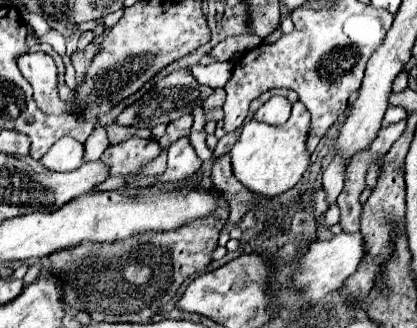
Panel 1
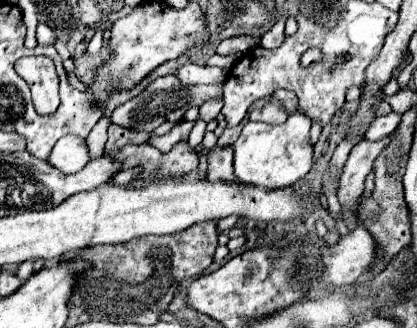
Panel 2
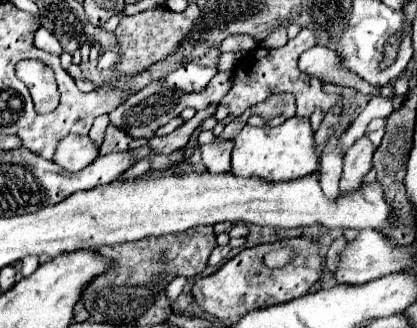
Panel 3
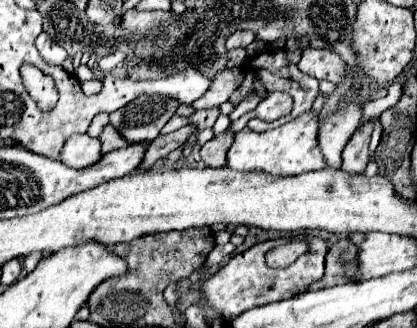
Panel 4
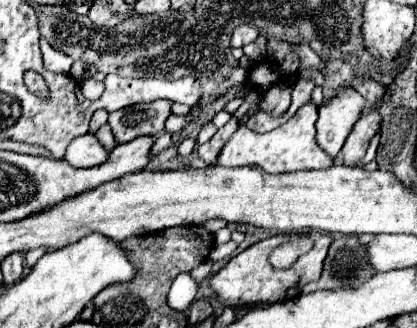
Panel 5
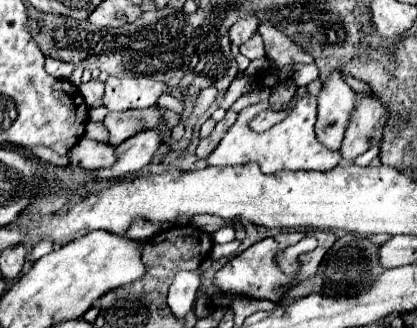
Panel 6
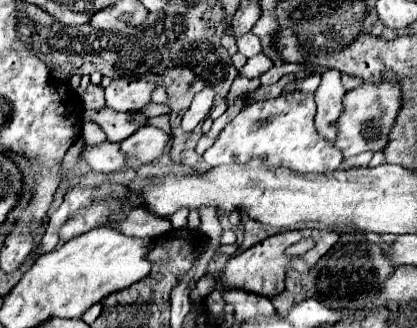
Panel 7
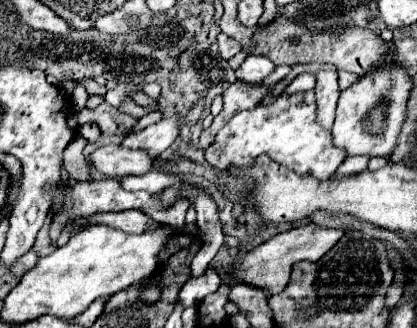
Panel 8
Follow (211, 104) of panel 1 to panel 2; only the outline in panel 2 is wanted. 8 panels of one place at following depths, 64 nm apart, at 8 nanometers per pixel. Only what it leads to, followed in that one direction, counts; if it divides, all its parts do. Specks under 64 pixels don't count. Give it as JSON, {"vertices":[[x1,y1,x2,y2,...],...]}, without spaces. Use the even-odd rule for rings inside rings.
{"vertices":[[223,96,210,99,200,107,200,119,208,123,215,119,223,107]]}

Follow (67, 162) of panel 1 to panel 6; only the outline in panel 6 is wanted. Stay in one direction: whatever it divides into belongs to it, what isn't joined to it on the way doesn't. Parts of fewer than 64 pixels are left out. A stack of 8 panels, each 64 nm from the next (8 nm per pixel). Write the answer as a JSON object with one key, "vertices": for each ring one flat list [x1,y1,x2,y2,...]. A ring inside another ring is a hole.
{"vertices":[[82,136,68,152,70,164,80,166,86,170,98,170,98,168,108,168,116,162,114,146,112,144,102,144,96,140,90,140]]}

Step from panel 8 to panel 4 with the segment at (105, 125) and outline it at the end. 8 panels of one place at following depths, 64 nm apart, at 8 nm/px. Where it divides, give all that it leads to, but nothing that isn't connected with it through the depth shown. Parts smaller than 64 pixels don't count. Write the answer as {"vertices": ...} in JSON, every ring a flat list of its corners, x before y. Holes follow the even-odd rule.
{"vertices":[[138,96,138,100,110,114,110,124,122,132,128,142,152,142,162,126,174,116,180,102,176,98,162,96,162,108,150,100,150,96]]}

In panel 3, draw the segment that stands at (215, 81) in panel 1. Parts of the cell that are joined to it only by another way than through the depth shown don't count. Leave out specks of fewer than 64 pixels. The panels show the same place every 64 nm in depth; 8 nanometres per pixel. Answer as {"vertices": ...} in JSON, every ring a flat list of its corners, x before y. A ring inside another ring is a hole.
{"vertices":[[190,62,190,64,180,66,172,74,168,74,166,82,170,88,178,88,182,92,196,92,204,88,216,74,218,74,218,68,202,68]]}

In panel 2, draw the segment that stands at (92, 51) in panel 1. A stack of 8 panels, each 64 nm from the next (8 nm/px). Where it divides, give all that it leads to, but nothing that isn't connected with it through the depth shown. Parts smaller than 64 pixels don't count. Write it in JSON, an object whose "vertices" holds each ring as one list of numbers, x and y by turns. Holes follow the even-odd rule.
{"vertices":[[102,48,98,55,92,56,88,52,85,52,78,59,74,59,74,73,76,76,87,83,92,84,94,72,102,61,108,59,109,51,106,48]]}

